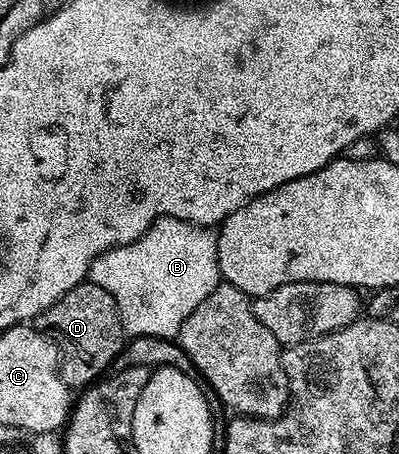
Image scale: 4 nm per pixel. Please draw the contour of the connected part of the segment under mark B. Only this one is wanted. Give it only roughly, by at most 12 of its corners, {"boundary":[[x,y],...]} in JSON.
{"boundary":[[158,217],[91,261],[128,338],[178,338],[221,283],[214,228]]}

